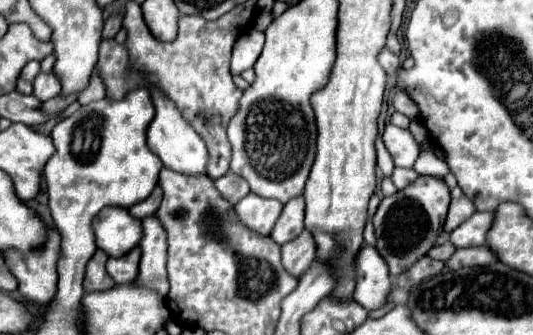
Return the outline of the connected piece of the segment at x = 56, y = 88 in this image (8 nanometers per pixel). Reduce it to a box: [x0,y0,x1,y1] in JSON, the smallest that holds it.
[34,71,62,101]

